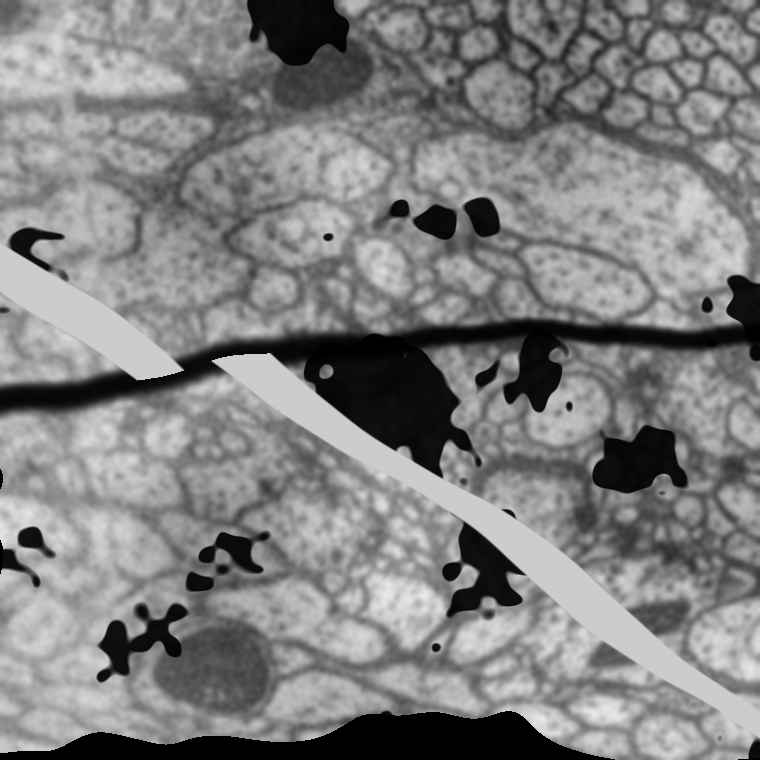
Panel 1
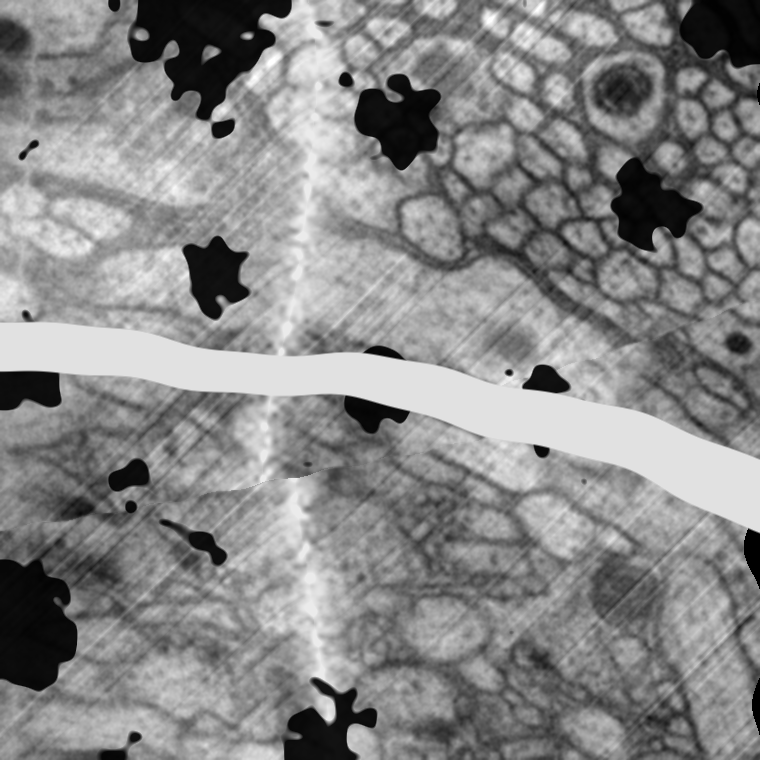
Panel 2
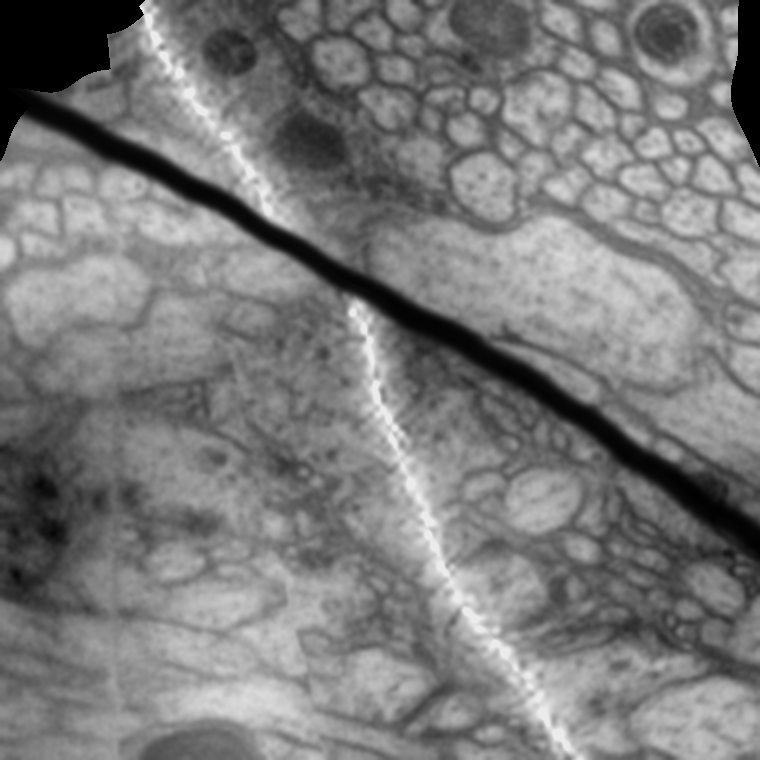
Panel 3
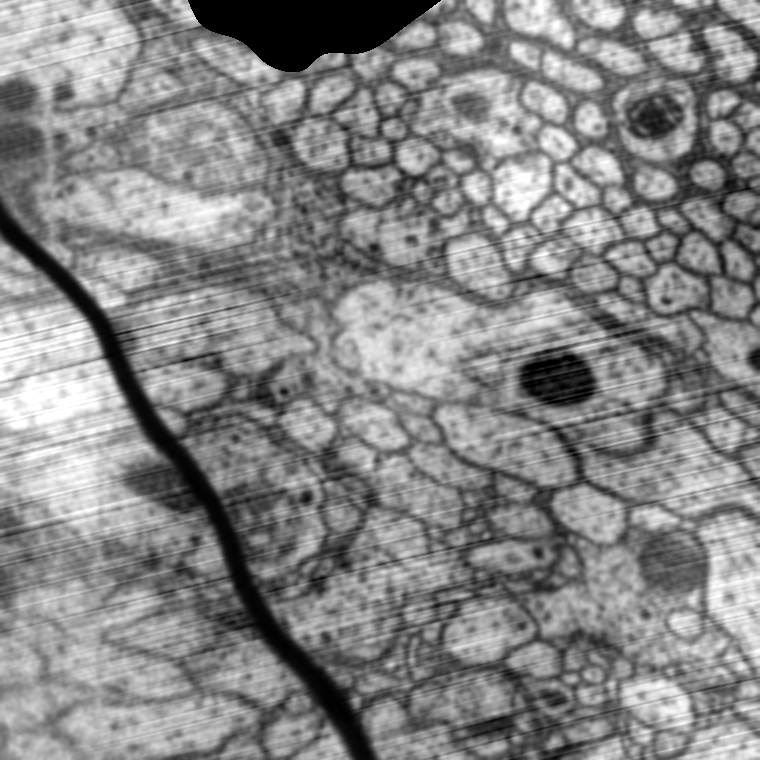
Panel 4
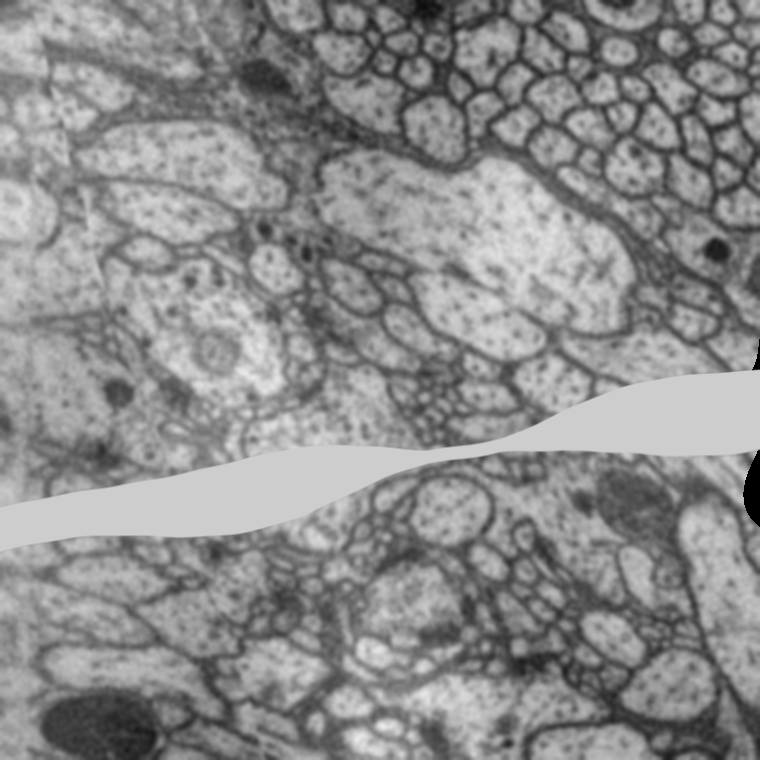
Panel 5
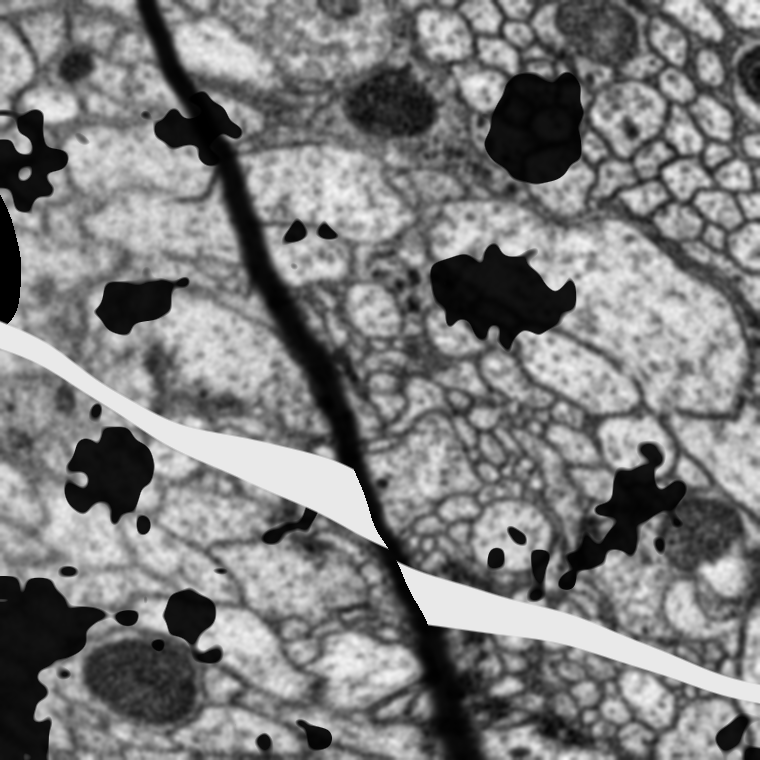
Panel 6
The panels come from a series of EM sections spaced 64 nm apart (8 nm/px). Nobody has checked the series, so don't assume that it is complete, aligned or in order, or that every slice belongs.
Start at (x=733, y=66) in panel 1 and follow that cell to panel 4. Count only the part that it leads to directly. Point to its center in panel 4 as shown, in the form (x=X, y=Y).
(x=696, y=253)

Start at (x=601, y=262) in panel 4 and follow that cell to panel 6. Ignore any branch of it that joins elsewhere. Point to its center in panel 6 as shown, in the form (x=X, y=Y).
(x=676, y=222)

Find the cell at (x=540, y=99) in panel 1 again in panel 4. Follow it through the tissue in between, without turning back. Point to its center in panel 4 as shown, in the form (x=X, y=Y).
(x=523, y=240)

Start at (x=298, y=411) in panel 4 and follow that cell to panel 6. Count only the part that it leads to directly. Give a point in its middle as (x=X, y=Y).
(x=370, y=308)

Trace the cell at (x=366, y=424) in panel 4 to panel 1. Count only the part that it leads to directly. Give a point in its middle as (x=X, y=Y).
(x=460, y=272)

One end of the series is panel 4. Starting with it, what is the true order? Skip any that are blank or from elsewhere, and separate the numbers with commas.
4, 2, 5, 3, 6, 1

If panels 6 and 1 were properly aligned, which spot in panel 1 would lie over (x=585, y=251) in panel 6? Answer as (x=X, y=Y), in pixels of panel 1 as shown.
(x=547, y=158)

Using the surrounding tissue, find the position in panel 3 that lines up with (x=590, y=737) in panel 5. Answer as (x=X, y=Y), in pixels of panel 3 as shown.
(x=686, y=693)

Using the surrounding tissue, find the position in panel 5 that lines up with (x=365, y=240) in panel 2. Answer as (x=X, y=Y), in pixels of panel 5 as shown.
(x=370, y=146)

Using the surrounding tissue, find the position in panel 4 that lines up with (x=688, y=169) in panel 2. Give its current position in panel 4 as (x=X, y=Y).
(x=730, y=185)

